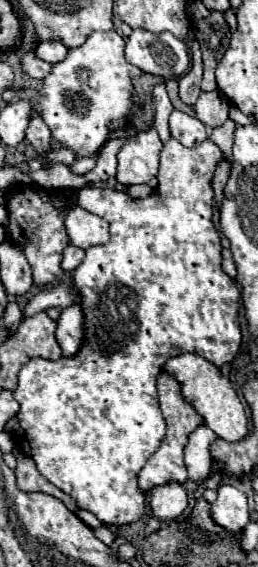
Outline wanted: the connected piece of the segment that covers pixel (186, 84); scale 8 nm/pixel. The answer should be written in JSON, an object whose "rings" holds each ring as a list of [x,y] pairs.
{"rings":[[[197,41],[191,47],[191,69],[187,75],[181,75],[179,79],[179,97],[187,105],[195,105],[197,97],[201,93],[200,84],[203,77],[203,61],[201,61],[201,48]]]}

